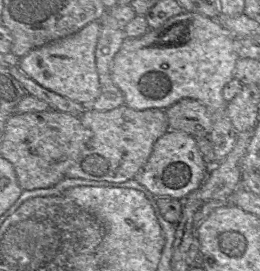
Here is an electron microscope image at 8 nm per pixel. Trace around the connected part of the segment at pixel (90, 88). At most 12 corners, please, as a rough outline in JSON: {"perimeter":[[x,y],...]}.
{"perimeter":[[100,22],[29,51],[19,69],[84,106],[100,95]]}

